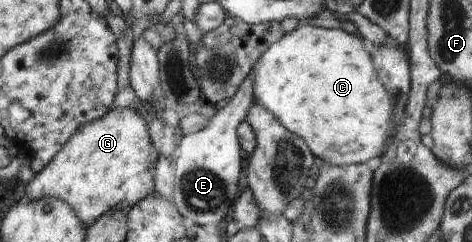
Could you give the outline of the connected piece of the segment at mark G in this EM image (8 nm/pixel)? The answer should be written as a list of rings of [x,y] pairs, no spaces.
[[[136,106],[112,108],[106,115],[82,126],[34,179],[26,184],[26,194],[19,203],[26,204],[40,196],[52,196],[69,203],[82,223],[93,224],[103,213],[116,208],[131,208],[144,197],[154,193],[155,165],[158,151],[149,136],[148,117],[143,117]]]

